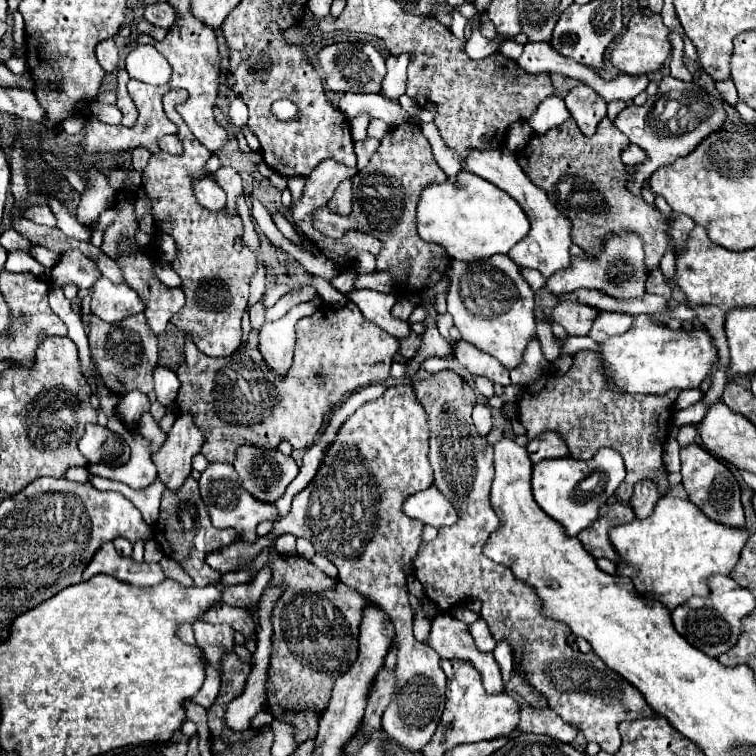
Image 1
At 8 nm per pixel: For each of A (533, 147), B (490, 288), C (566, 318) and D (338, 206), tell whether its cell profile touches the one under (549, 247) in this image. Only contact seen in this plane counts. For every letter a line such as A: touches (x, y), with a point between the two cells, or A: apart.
A: touches (546, 196)
B: touches (513, 260)
C: apart
D: apart

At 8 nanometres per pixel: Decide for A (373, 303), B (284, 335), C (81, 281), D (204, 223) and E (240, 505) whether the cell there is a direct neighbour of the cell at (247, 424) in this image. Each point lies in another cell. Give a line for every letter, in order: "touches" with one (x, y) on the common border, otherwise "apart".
A: touches (372, 321)
B: touches (293, 348)
C: apart
D: touches (206, 354)
E: touches (220, 462)

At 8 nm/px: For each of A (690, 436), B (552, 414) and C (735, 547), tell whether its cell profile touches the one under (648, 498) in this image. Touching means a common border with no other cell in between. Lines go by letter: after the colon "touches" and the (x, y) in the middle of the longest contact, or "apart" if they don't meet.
A: apart
B: touches (644, 479)
C: touches (652, 510)

